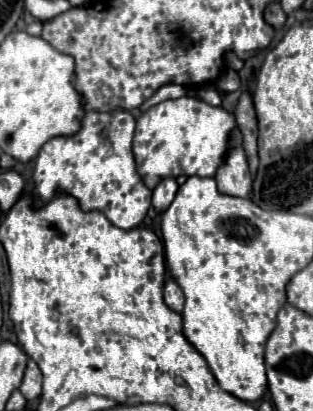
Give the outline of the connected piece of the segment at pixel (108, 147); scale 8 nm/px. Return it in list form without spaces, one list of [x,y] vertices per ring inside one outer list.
[[[89,111],[83,119],[83,127],[77,135],[73,137],[55,137],[47,141],[35,161],[35,171],[33,171],[33,207],[43,207],[49,203],[59,191],[65,195],[71,195],[77,199],[79,207],[83,211],[101,211],[115,227],[119,229],[133,229],[137,227],[149,207],[151,207],[151,189],[145,187],[141,177],[135,171],[135,159],[131,151],[133,143],[133,131],[135,131],[135,119],[129,111],[111,111],[111,113],[99,113],[99,111]]]

